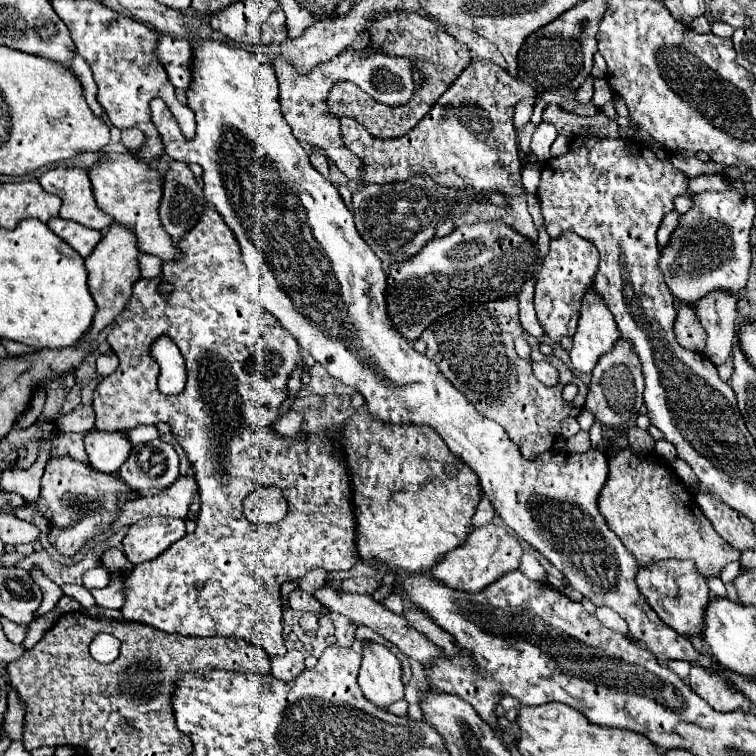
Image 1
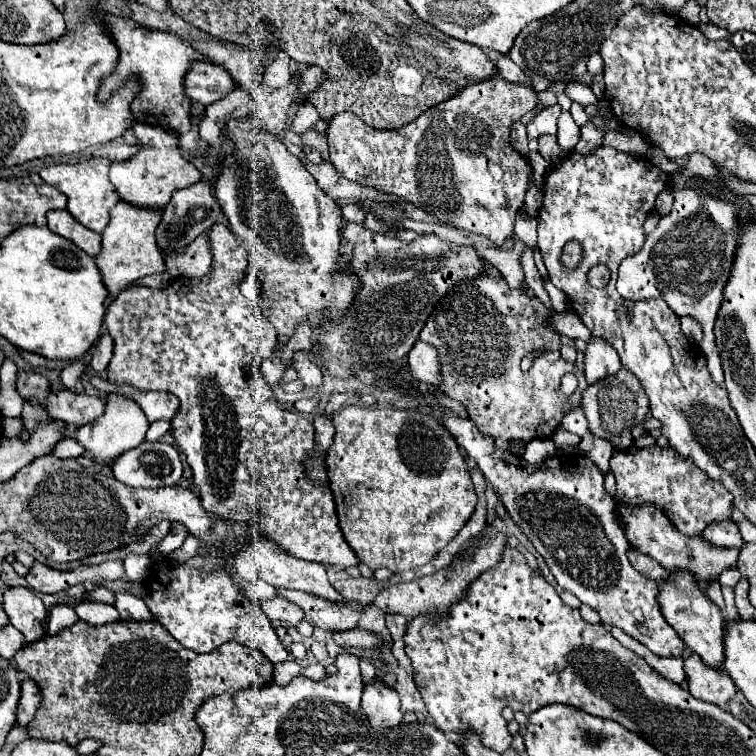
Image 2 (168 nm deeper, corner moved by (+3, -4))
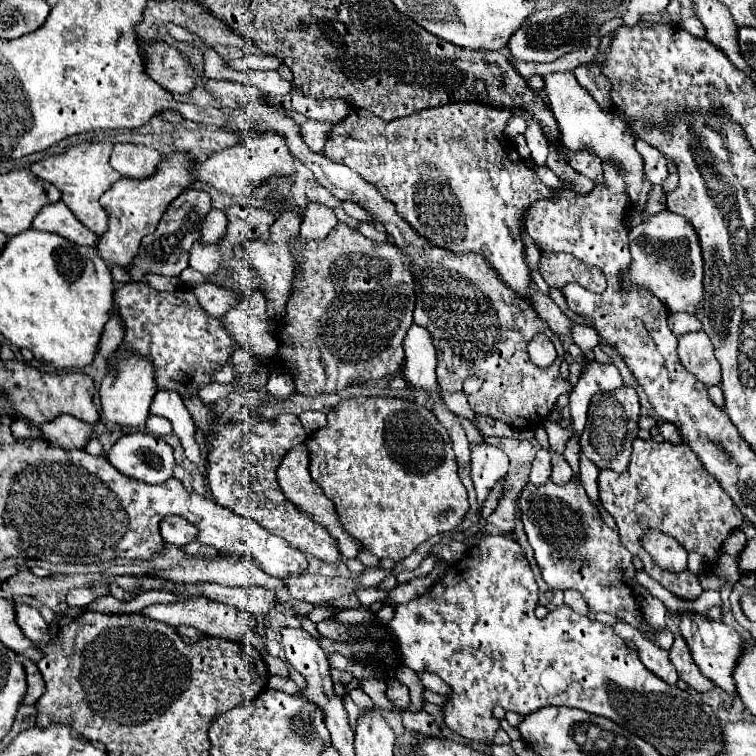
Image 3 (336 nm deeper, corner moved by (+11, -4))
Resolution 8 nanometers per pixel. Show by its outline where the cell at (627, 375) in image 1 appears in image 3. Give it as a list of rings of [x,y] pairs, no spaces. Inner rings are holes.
[[[623,386],[617,392],[597,394],[591,400],[587,424],[581,434],[581,452],[599,468],[599,470],[615,470],[625,472],[629,466],[629,456],[633,452],[633,440],[639,432],[639,398],[631,386]]]

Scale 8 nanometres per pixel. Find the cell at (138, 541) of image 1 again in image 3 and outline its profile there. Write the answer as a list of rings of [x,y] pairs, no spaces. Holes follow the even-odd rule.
[[[167,516],[161,522],[161,536],[165,542],[181,548],[197,538],[197,528],[193,528],[193,524],[187,524],[187,520],[181,516]]]

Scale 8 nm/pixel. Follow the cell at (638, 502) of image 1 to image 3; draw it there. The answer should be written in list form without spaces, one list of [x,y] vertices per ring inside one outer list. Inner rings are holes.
[[[647,532],[647,536],[643,536],[643,538],[645,540],[641,540],[641,544],[653,556],[657,566],[661,566],[669,572],[685,570],[687,550],[681,548],[681,544],[677,544],[677,540],[673,540],[671,536],[665,536],[661,532]]]

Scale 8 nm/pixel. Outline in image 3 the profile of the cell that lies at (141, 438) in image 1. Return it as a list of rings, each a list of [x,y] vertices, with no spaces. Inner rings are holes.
[[[149,416],[149,420],[147,420],[147,430],[149,430],[151,434],[155,434],[155,436],[165,436],[165,434],[173,432],[171,428],[173,428],[173,426],[171,426],[169,420],[165,420],[163,416]]]

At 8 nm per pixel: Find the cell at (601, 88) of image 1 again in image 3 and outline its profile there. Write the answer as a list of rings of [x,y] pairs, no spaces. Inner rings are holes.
[[[551,72],[543,76],[543,82],[543,92],[547,94],[549,106],[557,118],[563,146],[571,152],[589,150],[603,162],[611,160],[613,164],[617,164],[617,168],[621,168],[625,176],[625,192],[629,192],[629,200],[633,200],[633,212],[643,212],[653,184],[645,178],[643,158],[635,148],[635,136],[629,124],[625,120],[619,120],[615,114],[601,110],[593,96],[577,82],[573,72]]]

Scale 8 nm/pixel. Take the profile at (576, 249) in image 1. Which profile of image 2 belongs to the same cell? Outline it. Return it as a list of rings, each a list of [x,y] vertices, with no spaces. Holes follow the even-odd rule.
[[[575,240],[565,244],[561,252],[561,262],[565,264],[565,268],[577,268],[577,264],[581,262],[581,244],[575,244]]]

